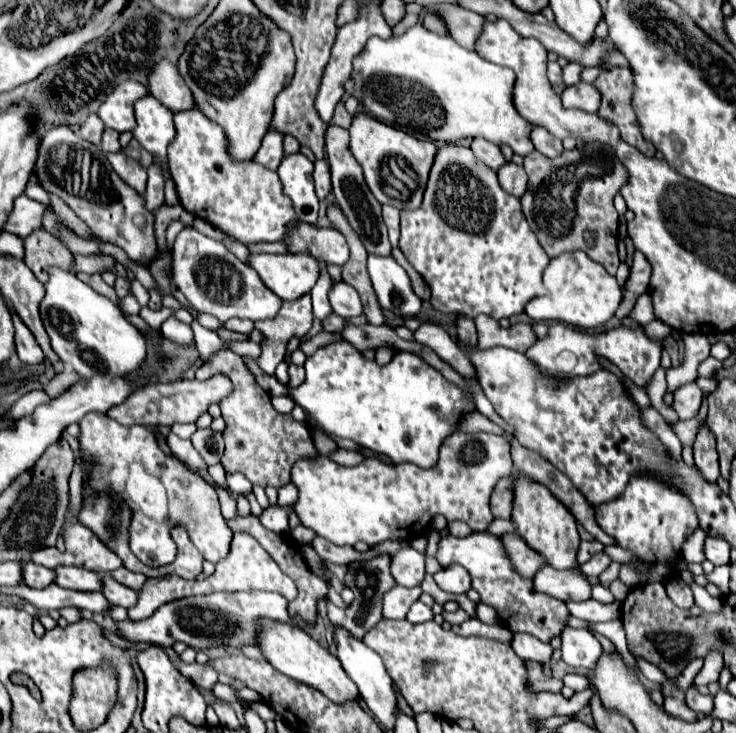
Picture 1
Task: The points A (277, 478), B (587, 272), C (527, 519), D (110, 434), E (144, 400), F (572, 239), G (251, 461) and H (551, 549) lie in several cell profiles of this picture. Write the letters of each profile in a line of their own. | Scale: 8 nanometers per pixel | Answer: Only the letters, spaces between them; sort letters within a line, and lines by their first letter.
A G
B
C H
D
E
F

